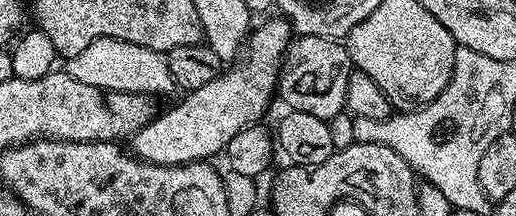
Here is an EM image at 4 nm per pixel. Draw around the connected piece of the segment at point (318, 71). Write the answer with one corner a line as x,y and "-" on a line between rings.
303,34
294,37
285,51
276,93
289,110
308,112
311,116
328,120
345,110
347,76
354,68
348,49
340,41

